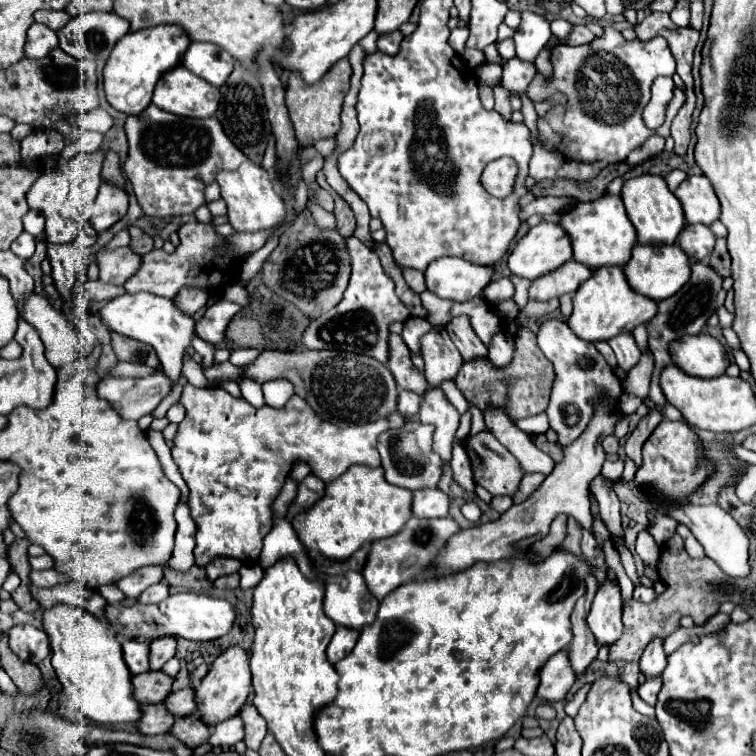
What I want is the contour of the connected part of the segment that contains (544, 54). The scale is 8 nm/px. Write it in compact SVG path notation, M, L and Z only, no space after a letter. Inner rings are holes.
M542 49L540 55L536 57L534 61L536 65L536 73L542 75L544 79L550 79L552 77L552 61L550 61L550 49Z

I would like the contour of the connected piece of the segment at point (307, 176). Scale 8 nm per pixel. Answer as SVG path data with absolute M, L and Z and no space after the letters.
M316 155L306 167L304 167L304 171L302 171L302 179L310 185L310 195L318 189L318 183L316 183L316 173L322 169L322 157L320 155Z

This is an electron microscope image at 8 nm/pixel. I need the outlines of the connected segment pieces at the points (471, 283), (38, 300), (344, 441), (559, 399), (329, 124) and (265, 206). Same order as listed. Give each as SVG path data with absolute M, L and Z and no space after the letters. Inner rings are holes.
M440 257L426 271L426 287L442 299L468 301L492 281L492 265L476 265L460 257Z
M28 293L22 301L20 315L36 327L40 339L46 347L46 359L54 367L64 367L78 359L78 335L74 329L60 329L60 327L74 327L62 311L56 311L50 301L38 293Z
M190 383L184 385L180 403L186 409L182 425L178 425L178 435L174 439L172 457L190 489L190 509L192 519L196 521L196 565L208 565L214 557L234 557L242 563L256 563L262 553L262 539L272 529L272 511L270 505L280 493L292 465L296 459L306 461L312 467L312 473L324 481L334 481L346 473L352 465L380 467L380 455L376 449L376 439L388 429L404 427L410 419L398 411L388 417L382 417L374 423L350 425L346 429L336 427L320 419L304 399L292 395L282 409L272 409L268 405L256 409L246 399L236 399L224 389L200 389Z
M554 319L546 321L542 325L542 329L538 331L538 345L544 351L544 355L552 361L554 371L556 371L546 415L548 415L550 427L558 433L558 445L562 449L566 449L586 429L588 421L592 419L594 405L596 405L600 393L604 391L606 395L618 399L622 393L622 385L620 385L618 377L612 373L612 369L608 367L608 363L604 361L604 357L596 351L594 343L576 337L566 321L554 321ZM580 359L588 359L588 361L592 361L592 365L580 367L580 363L578 363Z
M340 59L318 83L308 87L300 73L290 73L288 77L288 89L286 89L286 107L288 107L288 117L292 121L294 135L302 149L314 145L318 139L328 139L334 137L340 131L340 111L342 111L342 101L348 91L352 67L348 67L348 59Z
M244 161L236 171L220 171L216 175L216 183L220 185L222 199L228 205L228 223L234 227L234 231L270 229L282 223L288 213L282 197L274 189L272 175L254 161Z

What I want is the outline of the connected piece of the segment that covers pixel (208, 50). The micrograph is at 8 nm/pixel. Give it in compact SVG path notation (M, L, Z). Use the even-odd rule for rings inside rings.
M194 41L188 47L182 63L192 73L200 75L202 79L208 79L208 83L216 87L220 87L234 69L232 55L228 51L224 51L214 43L198 43L198 41Z

